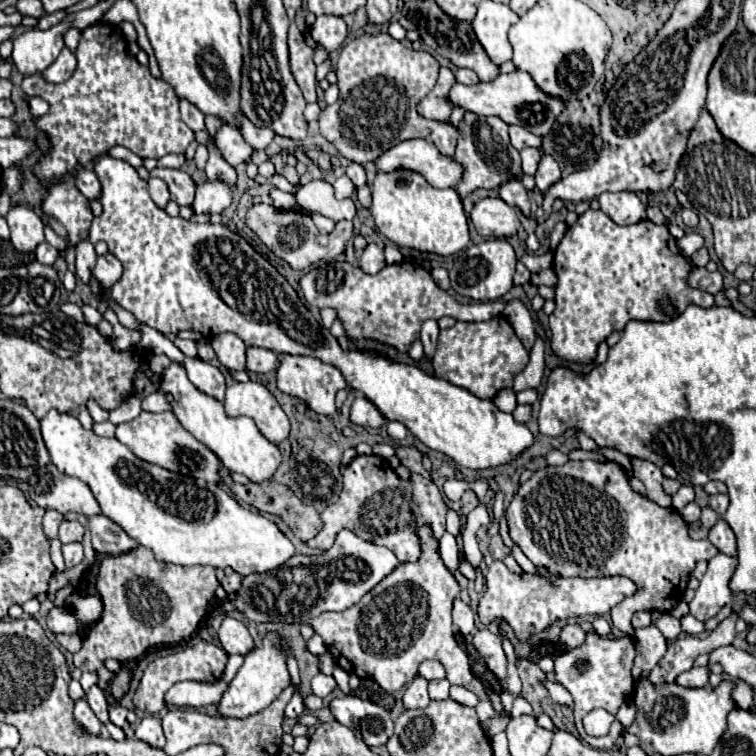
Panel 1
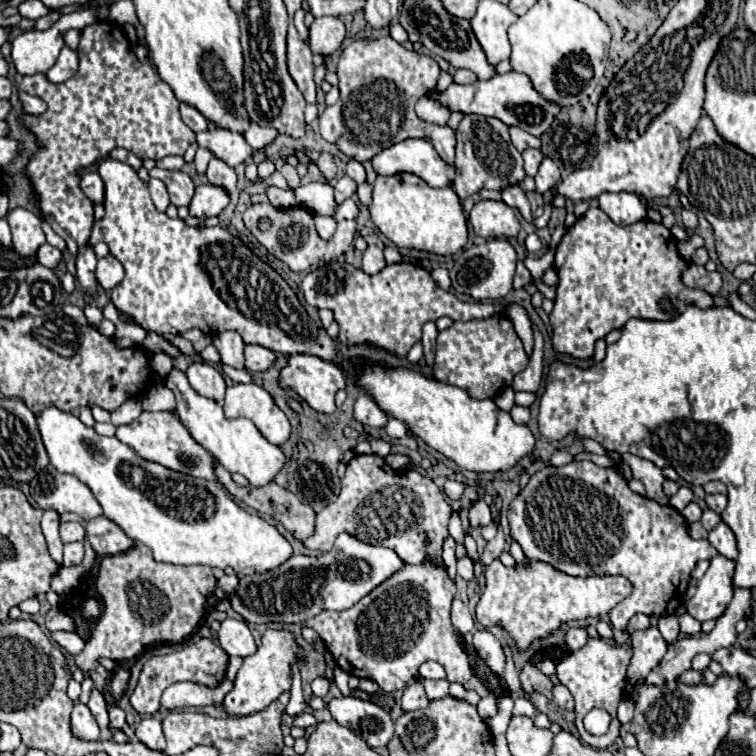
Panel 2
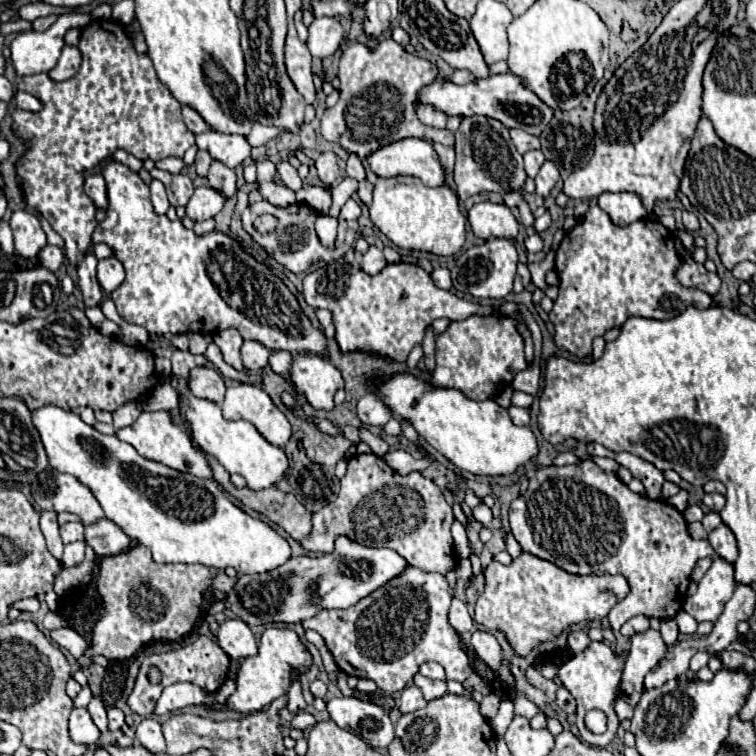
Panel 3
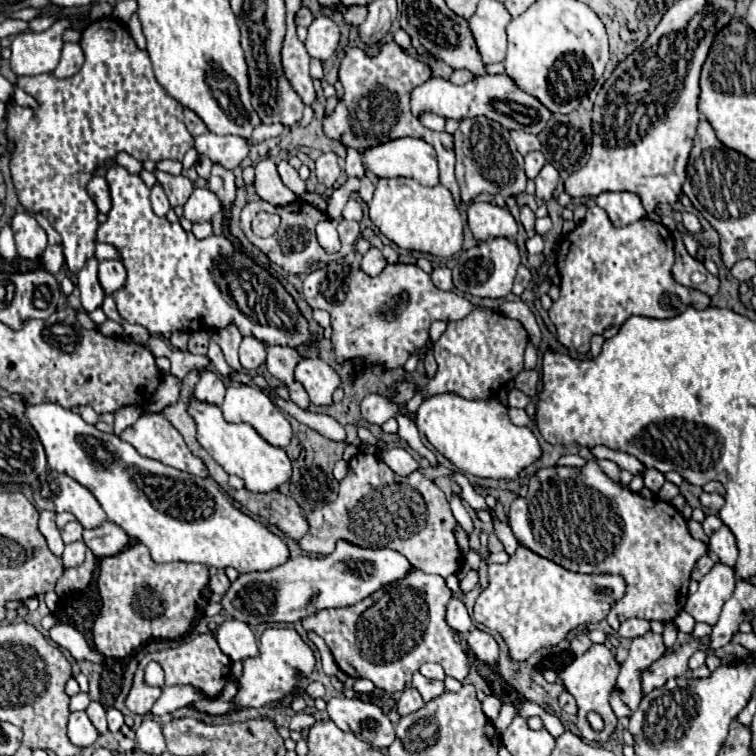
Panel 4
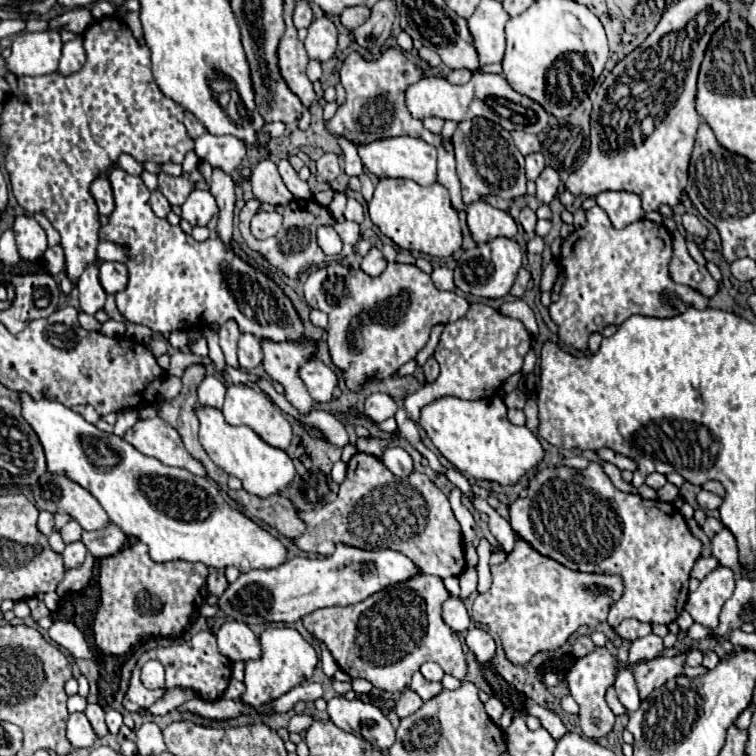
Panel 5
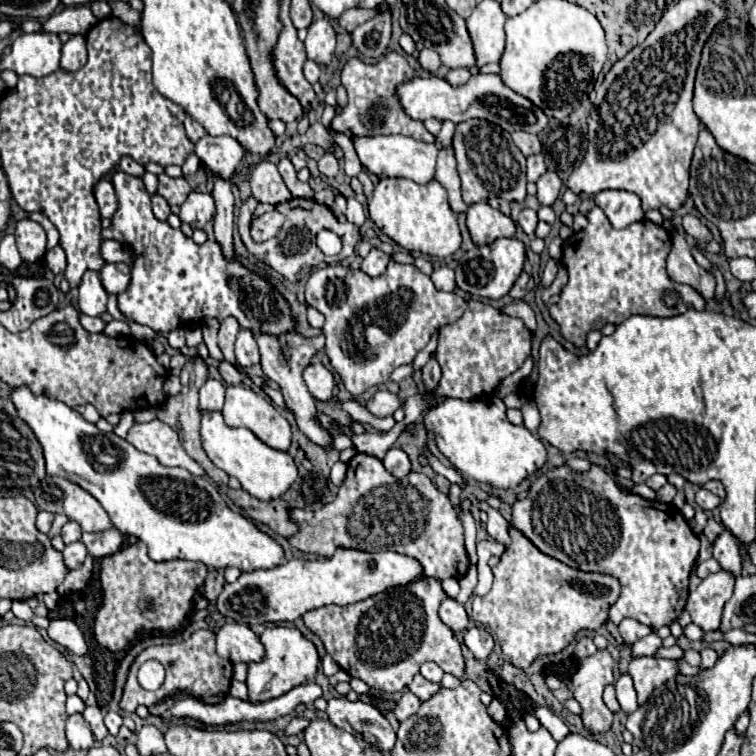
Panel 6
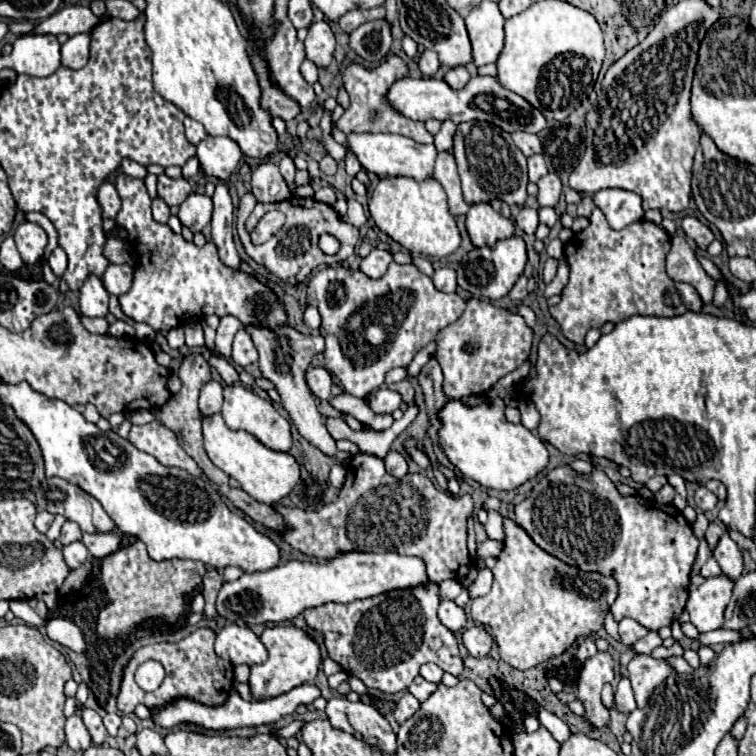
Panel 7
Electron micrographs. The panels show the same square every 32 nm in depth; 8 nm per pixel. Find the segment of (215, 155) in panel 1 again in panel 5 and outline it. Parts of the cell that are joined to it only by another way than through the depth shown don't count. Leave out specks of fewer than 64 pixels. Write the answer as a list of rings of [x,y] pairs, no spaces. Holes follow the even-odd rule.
[[[214,168],[212,180],[210,180],[210,192],[218,200],[220,206],[220,220],[218,220],[218,236],[230,244],[232,240],[232,210],[234,210],[234,180],[230,174],[220,172],[220,168]]]

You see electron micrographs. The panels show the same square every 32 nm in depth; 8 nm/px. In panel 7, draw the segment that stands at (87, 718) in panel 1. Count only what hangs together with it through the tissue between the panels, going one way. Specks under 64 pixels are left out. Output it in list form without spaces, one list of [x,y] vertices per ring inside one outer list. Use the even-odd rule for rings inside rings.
[[[74,714],[66,720],[66,744],[72,750],[86,750],[92,746],[92,738],[88,736],[88,728],[80,720],[80,714]]]

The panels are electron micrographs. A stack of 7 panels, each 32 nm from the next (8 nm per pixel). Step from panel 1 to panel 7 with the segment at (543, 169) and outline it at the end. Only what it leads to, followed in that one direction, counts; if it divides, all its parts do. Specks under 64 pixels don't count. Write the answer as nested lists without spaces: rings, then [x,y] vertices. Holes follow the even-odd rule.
[[[548,172],[538,180],[538,202],[540,206],[556,206],[562,192],[562,182],[556,174]]]

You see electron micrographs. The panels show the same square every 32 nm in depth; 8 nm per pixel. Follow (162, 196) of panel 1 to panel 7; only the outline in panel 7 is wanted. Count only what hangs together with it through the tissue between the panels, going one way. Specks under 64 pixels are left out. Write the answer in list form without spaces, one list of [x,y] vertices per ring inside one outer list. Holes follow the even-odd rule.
[[[156,196],[152,200],[152,216],[156,222],[162,222],[162,224],[166,224],[170,218],[170,208],[168,208],[168,204],[164,204],[164,200],[160,196]]]

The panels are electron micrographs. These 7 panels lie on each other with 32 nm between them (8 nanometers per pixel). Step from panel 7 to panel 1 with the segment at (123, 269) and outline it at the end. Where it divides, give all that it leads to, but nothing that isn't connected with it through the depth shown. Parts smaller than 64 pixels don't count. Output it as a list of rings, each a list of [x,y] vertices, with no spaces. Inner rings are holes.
[[[108,252],[104,256],[98,256],[96,260],[96,266],[92,270],[94,278],[104,284],[106,288],[110,288],[118,278],[120,278],[120,272],[122,272],[122,264]]]

